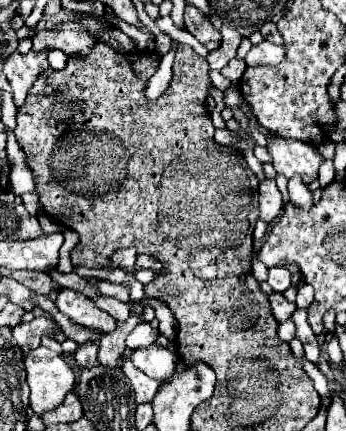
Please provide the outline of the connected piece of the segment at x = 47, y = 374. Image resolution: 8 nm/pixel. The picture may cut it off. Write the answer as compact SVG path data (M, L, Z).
M39 346L25 356L27 384L31 388L31 410L41 414L61 404L75 384L71 366L53 350Z

